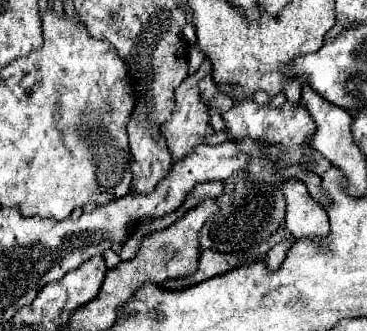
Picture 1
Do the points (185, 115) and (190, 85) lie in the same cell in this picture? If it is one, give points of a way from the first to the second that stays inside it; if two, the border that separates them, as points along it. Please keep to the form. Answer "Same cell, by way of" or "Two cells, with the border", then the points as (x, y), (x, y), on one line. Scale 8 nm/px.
Same cell, by way of (182, 103), (182, 90)

